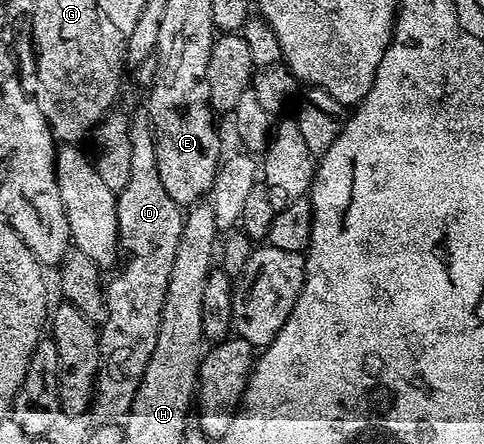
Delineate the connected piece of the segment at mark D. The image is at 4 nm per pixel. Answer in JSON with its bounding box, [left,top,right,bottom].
[94,113,185,420]

